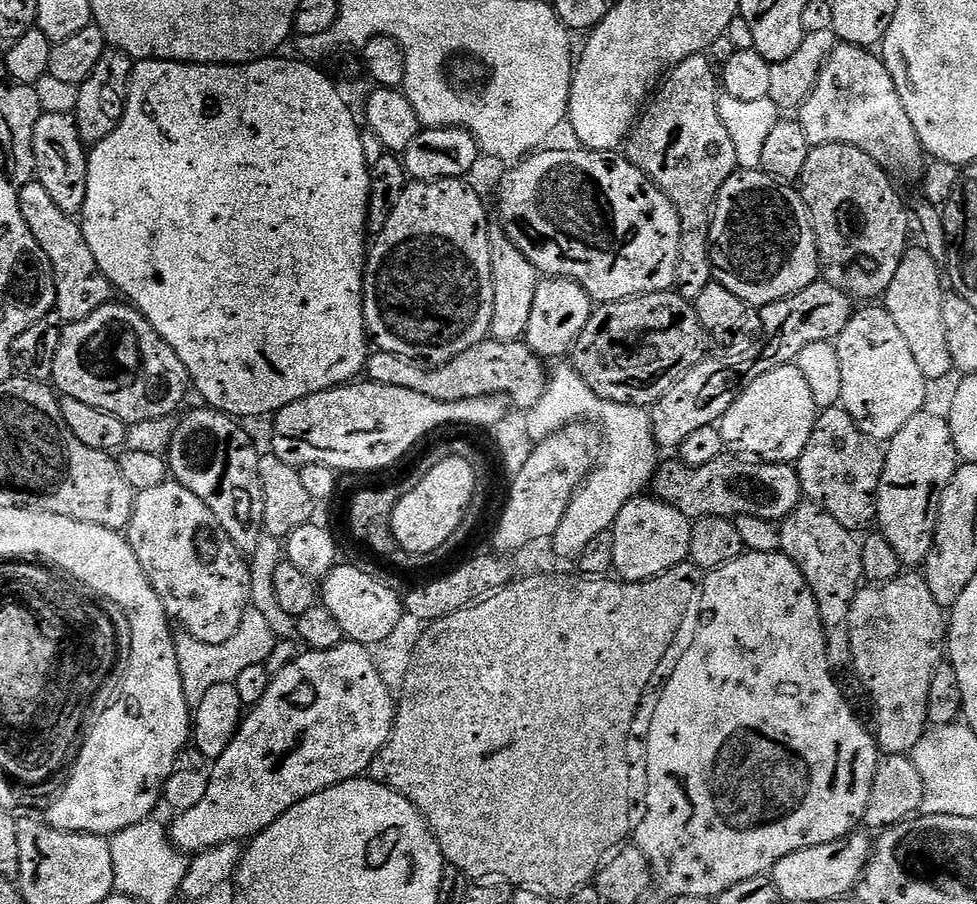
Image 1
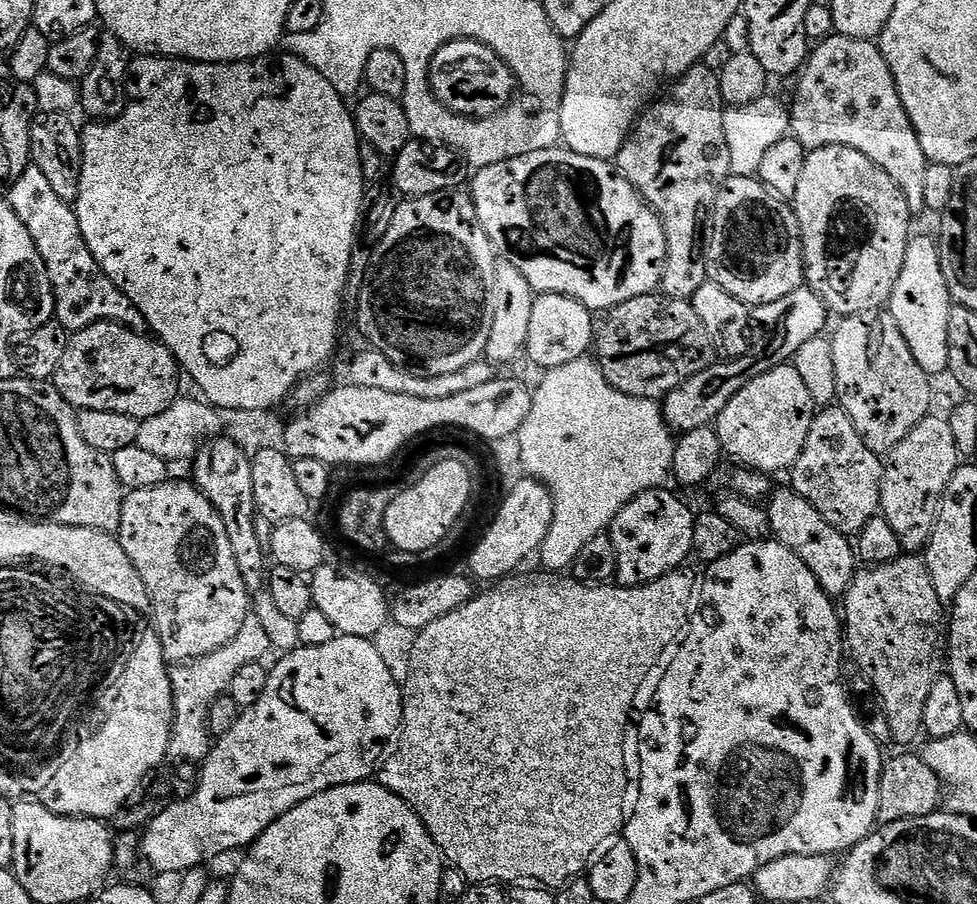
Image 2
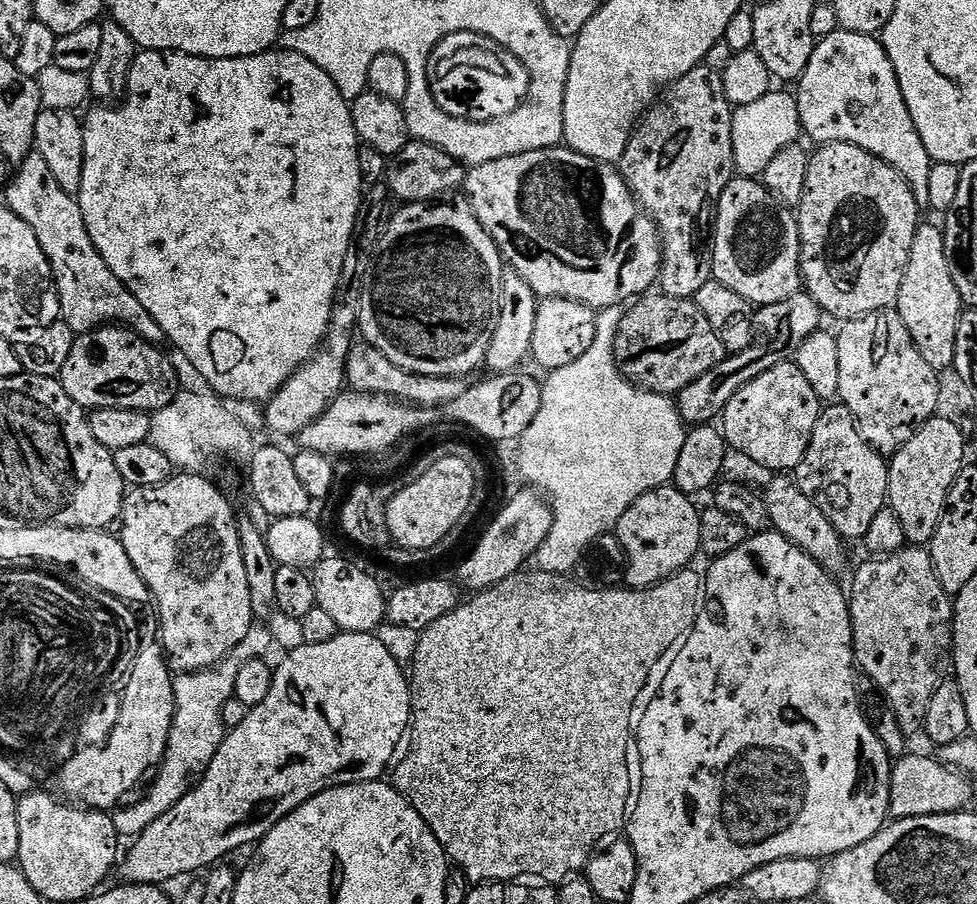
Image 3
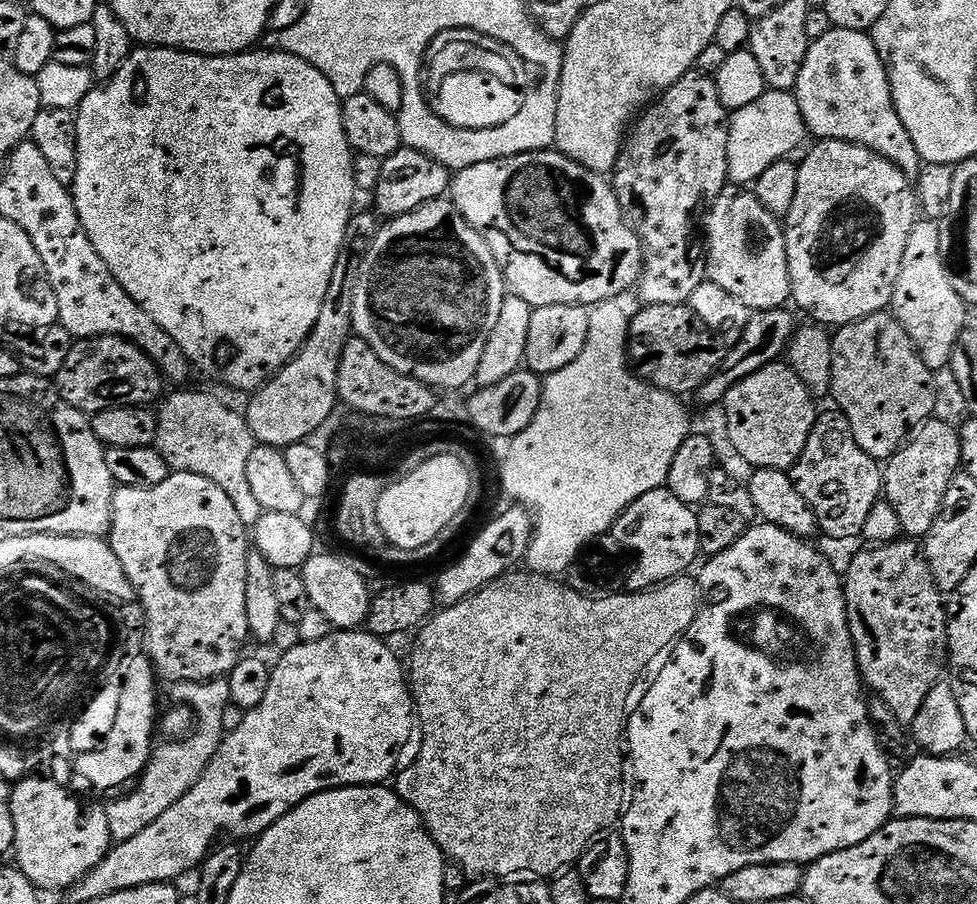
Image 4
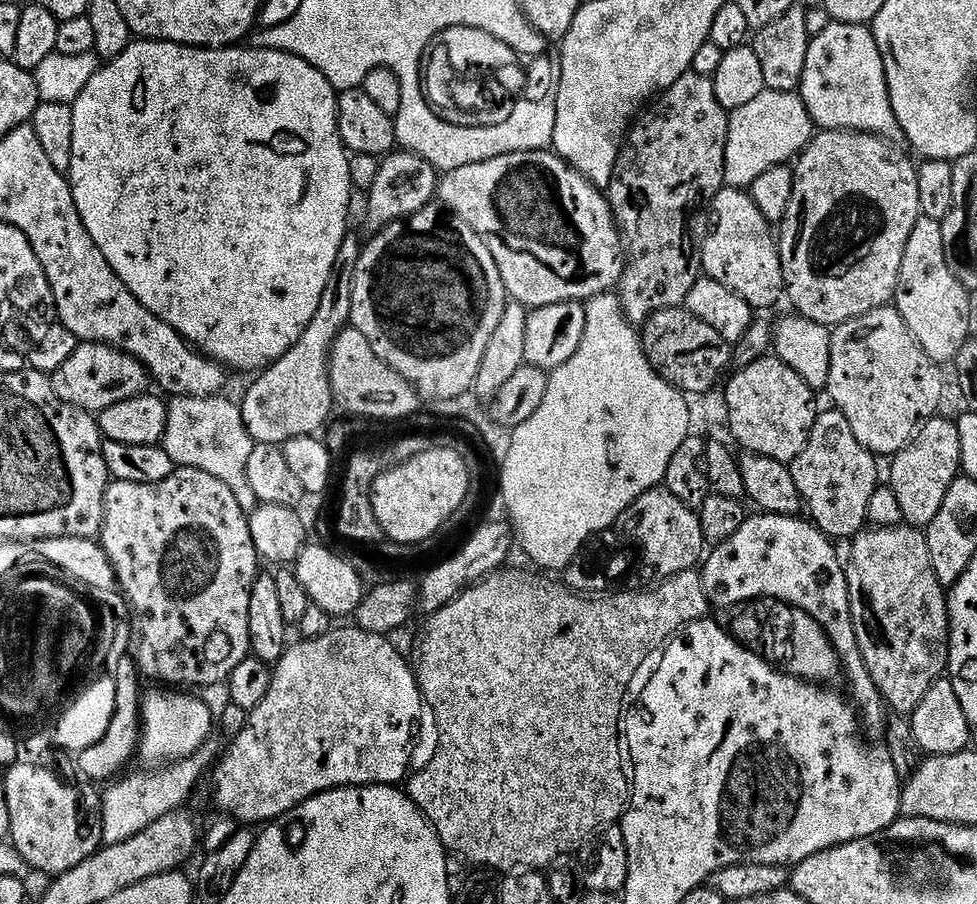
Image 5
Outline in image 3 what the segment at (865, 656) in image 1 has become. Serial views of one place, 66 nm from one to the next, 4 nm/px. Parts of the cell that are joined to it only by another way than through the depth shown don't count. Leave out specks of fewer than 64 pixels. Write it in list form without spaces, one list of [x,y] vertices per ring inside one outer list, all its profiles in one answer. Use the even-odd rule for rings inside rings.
[[[904,546],[883,558],[872,558],[852,576],[852,589],[847,589],[848,619],[852,622],[851,655],[860,668],[876,683],[884,695],[896,724],[904,732],[921,727],[927,704],[941,683],[940,659],[945,659],[950,644],[953,605],[949,593],[942,590],[927,551],[920,546]]]

